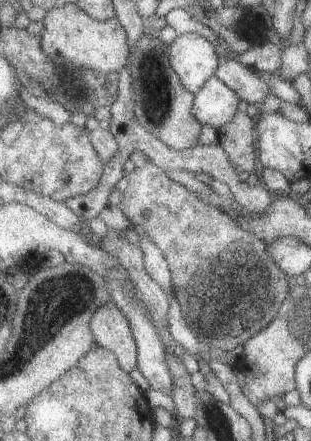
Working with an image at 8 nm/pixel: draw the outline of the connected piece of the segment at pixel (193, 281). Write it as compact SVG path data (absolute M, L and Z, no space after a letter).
M148 161L140 168L122 175L122 178L116 181L116 190L123 197L118 208L133 228L141 227L146 238L164 252L170 265L173 290L196 338L207 348L214 346L216 349L232 352L234 348L247 344L248 340L274 321L280 306L288 298L288 292L292 288L288 282L292 277L286 275L268 254L268 242L260 240L255 233L247 232L234 216L226 214L219 207L206 204L188 188L170 180L169 174Z

